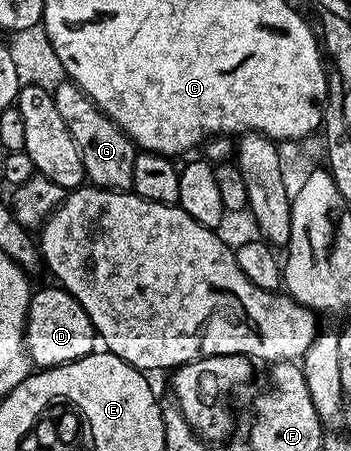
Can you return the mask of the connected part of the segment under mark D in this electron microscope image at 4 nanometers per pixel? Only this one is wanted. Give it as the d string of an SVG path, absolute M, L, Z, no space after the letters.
M51 285L33 290L28 306L28 326L26 346L28 355L37 368L61 367L63 363L73 363L91 355L98 347L98 336L86 309L70 292L59 285Z

